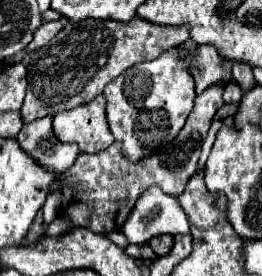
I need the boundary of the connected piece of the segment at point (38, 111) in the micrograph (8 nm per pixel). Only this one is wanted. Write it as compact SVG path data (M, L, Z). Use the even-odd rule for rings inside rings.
M138 16L124 24L112 20L82 20L78 24L66 22L64 30L50 44L30 54L30 82L20 116L28 124L38 118L54 116L68 108L90 102L102 94L110 80L114 80L130 66L154 60L168 48L176 48L186 40L188 32L184 32L184 28L160 28Z

